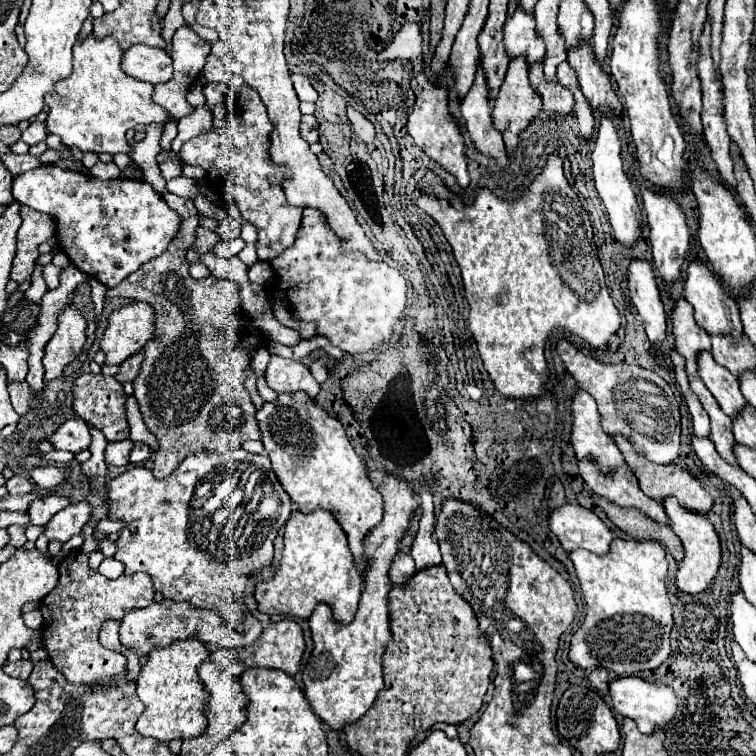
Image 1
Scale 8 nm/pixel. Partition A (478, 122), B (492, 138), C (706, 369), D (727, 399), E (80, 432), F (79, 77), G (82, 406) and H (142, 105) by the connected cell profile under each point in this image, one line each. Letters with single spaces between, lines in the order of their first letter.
A B
C D
E
F H
G

